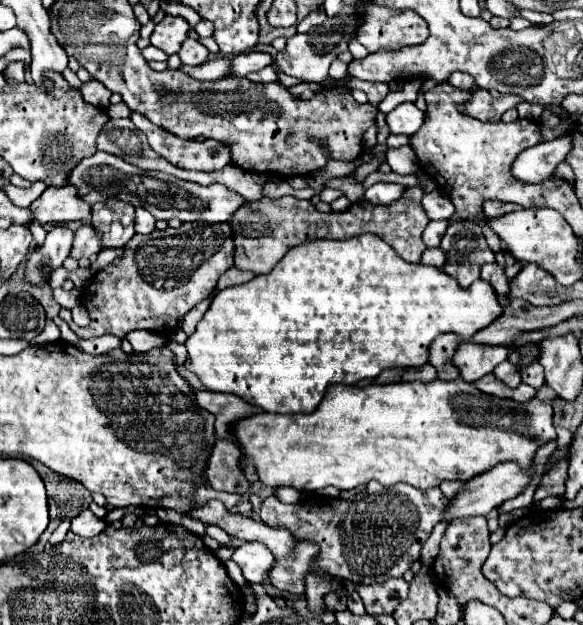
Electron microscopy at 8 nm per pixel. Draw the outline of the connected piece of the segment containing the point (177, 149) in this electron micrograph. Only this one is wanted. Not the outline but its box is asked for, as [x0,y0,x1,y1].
[130,113,232,173]

